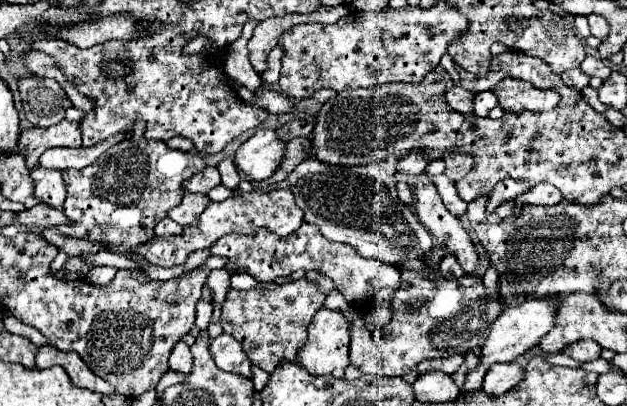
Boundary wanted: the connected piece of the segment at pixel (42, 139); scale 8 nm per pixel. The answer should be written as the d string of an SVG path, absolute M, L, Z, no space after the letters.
M66 121L52 127L30 127L20 133L18 149L26 153L26 165L28 169L34 169L40 155L50 147L80 147L80 125L78 121Z

